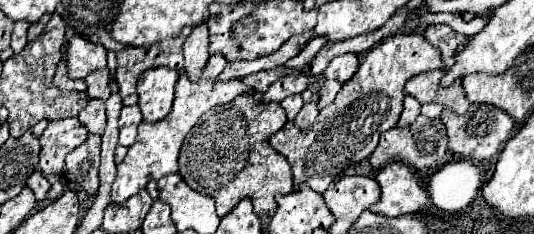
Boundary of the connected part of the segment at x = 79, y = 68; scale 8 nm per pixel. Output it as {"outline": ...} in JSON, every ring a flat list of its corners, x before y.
{"outline":[[73,36,65,46,65,60,71,78,85,78,89,72,107,66,107,50,101,44]]}

